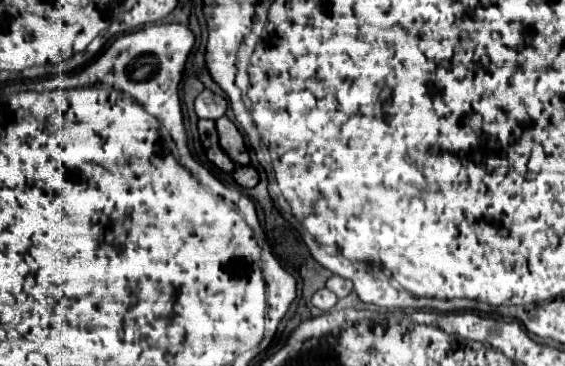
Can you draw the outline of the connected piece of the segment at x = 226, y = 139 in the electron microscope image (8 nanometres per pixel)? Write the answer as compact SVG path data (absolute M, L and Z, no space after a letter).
M219 118L215 120L217 126L217 134L219 134L219 144L223 148L223 152L237 164L237 166L247 166L249 164L249 152L245 148L243 136L239 134L239 130L235 128L235 124L229 118Z

